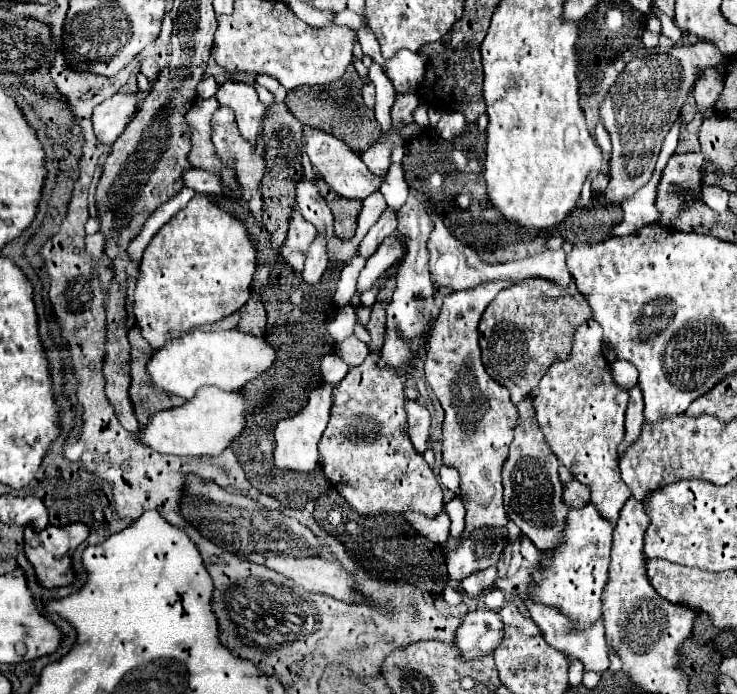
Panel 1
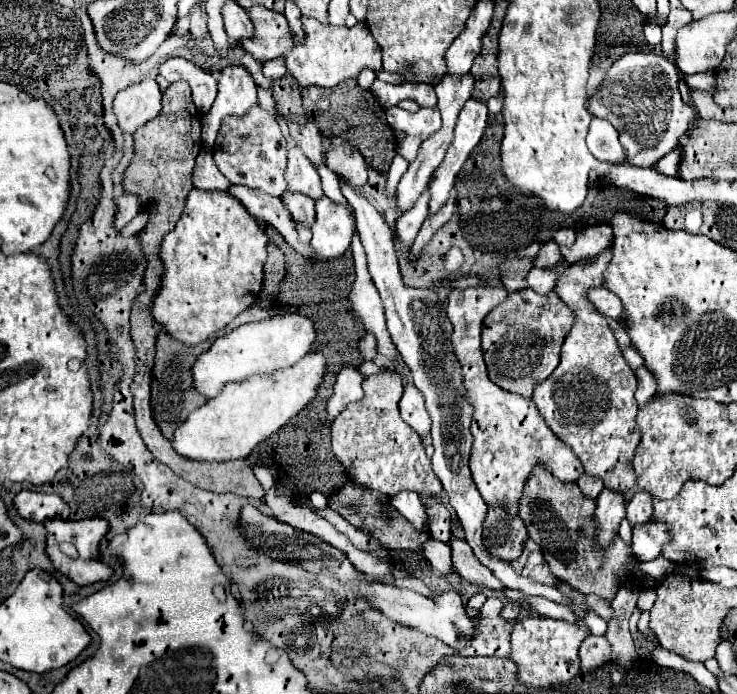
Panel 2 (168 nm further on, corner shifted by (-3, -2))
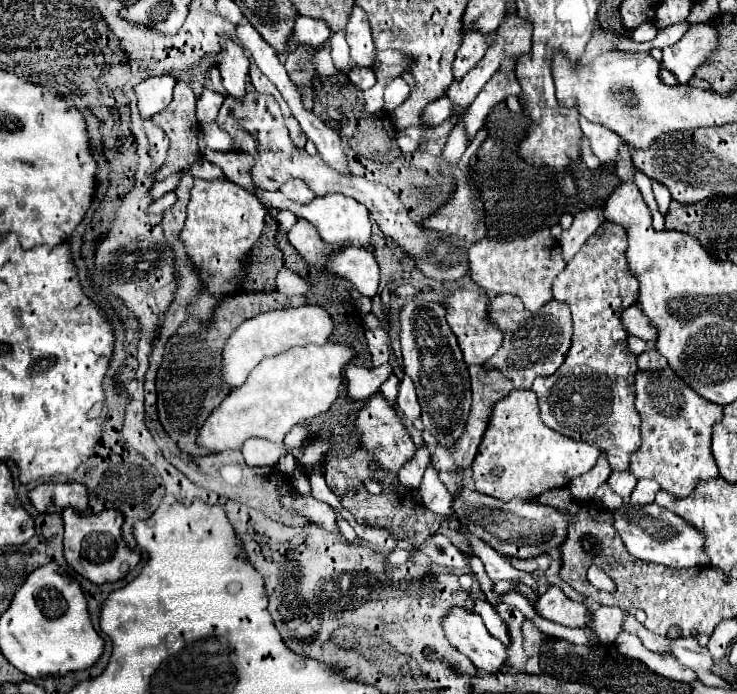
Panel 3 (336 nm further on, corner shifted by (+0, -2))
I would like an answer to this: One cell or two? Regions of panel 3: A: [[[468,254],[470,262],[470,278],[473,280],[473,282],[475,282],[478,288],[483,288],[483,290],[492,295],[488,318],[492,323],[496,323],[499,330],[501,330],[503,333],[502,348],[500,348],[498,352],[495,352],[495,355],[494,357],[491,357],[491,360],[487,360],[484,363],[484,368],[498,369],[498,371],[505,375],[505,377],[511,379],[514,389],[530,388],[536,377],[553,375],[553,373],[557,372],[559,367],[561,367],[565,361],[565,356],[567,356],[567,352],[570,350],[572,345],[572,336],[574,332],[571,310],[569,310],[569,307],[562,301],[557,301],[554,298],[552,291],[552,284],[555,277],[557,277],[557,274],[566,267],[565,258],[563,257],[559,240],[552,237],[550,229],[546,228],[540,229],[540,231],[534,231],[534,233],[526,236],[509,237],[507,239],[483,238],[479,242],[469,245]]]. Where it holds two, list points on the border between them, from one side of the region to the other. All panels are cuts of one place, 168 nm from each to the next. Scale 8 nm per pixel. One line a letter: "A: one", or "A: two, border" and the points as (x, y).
A: two, border (492, 295), (500, 293), (515, 295), (527, 309), (533, 312), (553, 298)

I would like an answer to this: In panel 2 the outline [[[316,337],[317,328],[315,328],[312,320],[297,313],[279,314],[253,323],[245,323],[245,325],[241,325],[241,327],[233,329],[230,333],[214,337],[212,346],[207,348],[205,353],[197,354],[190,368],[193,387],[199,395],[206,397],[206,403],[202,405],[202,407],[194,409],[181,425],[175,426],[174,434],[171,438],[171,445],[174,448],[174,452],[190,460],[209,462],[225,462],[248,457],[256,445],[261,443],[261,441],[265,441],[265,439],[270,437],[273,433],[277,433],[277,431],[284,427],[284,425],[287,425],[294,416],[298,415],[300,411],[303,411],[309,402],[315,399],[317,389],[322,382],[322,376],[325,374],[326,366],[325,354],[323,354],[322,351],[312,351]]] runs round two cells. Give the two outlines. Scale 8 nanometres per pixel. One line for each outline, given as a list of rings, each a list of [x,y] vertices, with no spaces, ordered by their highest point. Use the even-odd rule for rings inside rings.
[[[297,313],[279,314],[253,323],[245,323],[230,333],[214,337],[212,346],[207,348],[205,353],[197,354],[190,368],[193,387],[199,395],[208,400],[218,394],[226,383],[245,381],[252,376],[272,375],[276,370],[291,367],[311,352],[316,337],[317,328],[312,320]]]
[[[311,351],[291,367],[269,376],[252,376],[245,381],[226,383],[223,389],[181,425],[171,438],[174,452],[190,460],[225,462],[248,457],[254,447],[287,425],[315,399],[325,374],[326,358],[322,351]]]

